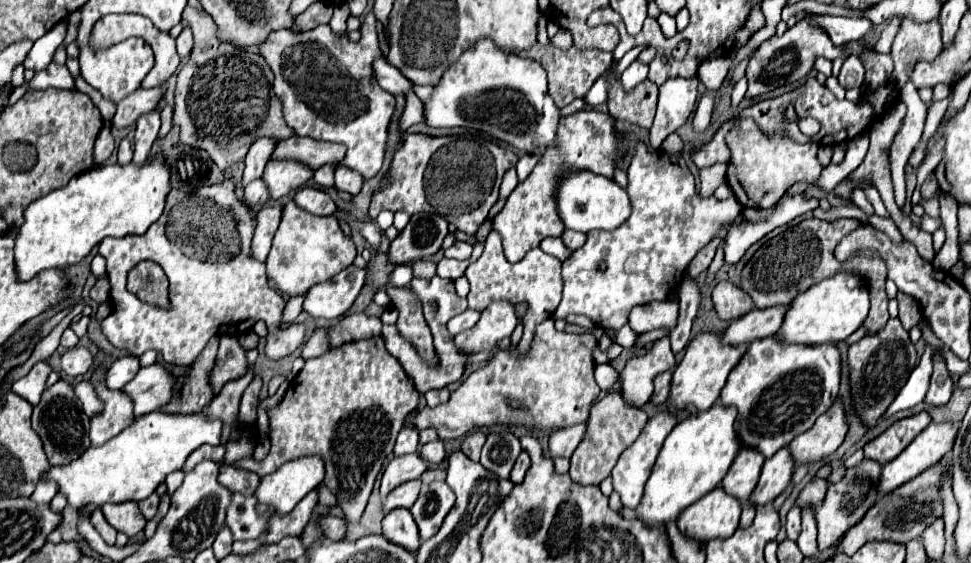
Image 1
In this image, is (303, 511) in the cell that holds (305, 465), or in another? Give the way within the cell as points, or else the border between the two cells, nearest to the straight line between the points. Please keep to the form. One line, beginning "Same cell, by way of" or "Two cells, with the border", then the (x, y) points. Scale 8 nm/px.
Two cells, with the border (275, 515), (289, 514), (304, 496), (317, 489)

